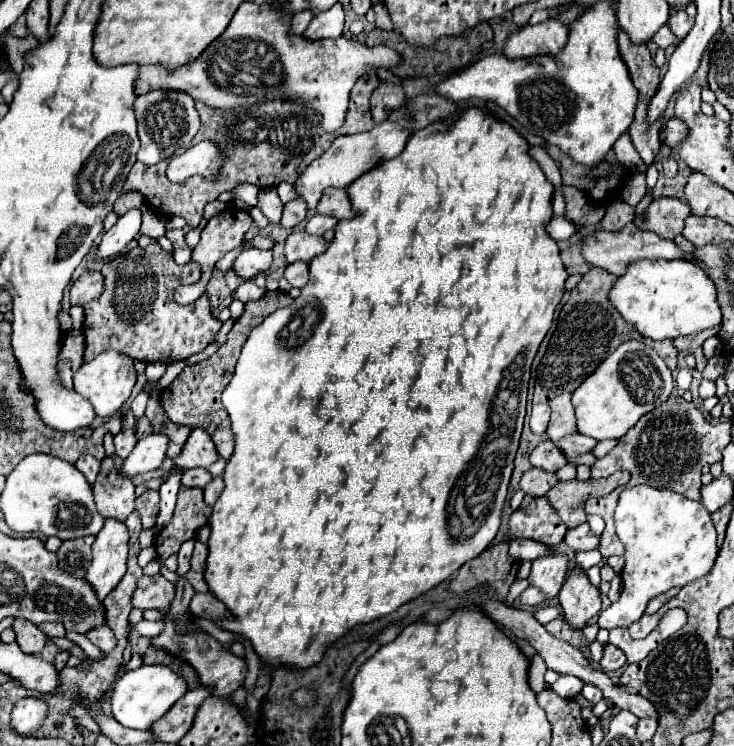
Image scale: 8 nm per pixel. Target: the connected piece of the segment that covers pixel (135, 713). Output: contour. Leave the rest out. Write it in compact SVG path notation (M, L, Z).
M141 666L137 670L125 672L117 684L111 688L111 712L113 718L125 728L147 730L153 722L157 722L183 694L187 692L183 676L175 674L167 666Z

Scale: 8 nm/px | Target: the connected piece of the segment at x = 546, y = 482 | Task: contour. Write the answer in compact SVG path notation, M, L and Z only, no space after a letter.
M531 468L521 478L521 490L525 494L531 494L531 496L539 498L539 496L545 496L557 482L559 482L559 478L553 472Z

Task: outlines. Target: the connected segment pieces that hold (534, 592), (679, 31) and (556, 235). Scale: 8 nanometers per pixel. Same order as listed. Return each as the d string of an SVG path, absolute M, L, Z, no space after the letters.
M529 586L519 598L521 598L523 606L531 606L531 608L537 608L537 606L541 606L545 602L543 592L539 588L535 588L535 586Z
M681 8L681 10L673 10L671 12L671 18L669 18L669 28L673 30L675 36L679 38L685 38L685 34L691 30L693 26L693 18L687 16L687 12Z
M551 216L551 222L547 222L547 234L553 240L567 240L575 232L573 222L569 222L563 216Z

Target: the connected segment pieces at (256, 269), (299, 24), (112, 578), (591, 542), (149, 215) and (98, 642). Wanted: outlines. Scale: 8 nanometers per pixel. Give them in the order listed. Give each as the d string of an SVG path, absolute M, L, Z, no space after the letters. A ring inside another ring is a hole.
M245 248L237 260L233 262L233 270L239 278L251 280L257 274L263 274L273 262L271 250L257 250L257 248Z
M299 12L299 14L295 14L293 16L293 20L291 20L291 26L289 26L289 34L295 34L295 36L301 36L303 32L305 32L305 28L309 26L309 22L311 22L311 12Z
M105 520L105 526L97 534L93 544L93 560L83 580L91 584L99 602L121 582L125 576L129 532L119 520Z
M581 524L575 530L569 530L565 542L573 550L595 550L599 548L599 536L589 530L589 524Z
M143 206L141 208L141 214L143 214L143 222L141 222L141 230L139 234L145 234L145 236L151 236L151 238L161 238L165 234L165 222L149 208L149 206Z
M97 626L91 634L87 634L87 638L103 652L111 652L115 648L115 636L107 626Z

